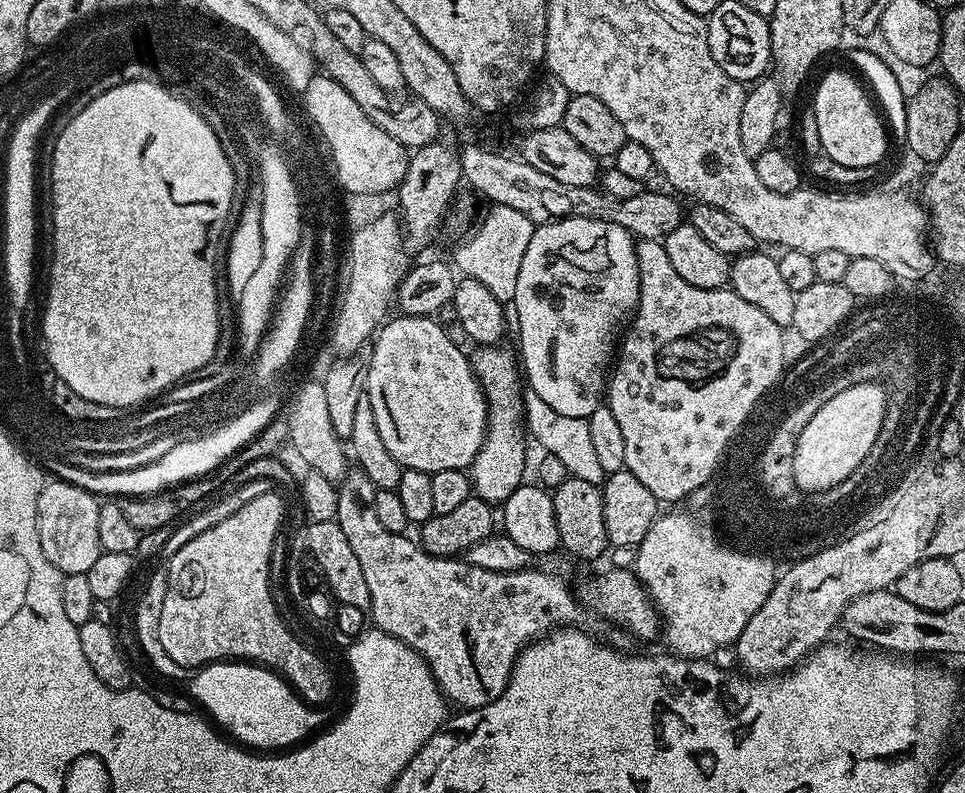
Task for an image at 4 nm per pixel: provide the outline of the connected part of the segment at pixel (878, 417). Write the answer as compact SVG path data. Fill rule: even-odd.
M869 382L854 384L842 390L842 394L834 394L810 422L806 422L806 430L802 430L802 438L798 438L798 446L794 450L794 482L797 489L803 492L815 493L828 491L831 487L836 487L850 474L857 470L870 450L877 447L876 439L884 432L884 416L887 413L887 402L889 393L884 390L880 382Z

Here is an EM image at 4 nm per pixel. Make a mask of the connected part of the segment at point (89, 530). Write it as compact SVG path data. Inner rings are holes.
M64 478L49 479L38 494L36 525L42 554L46 554L46 558L50 558L52 565L64 576L87 573L90 566L98 562L102 551L98 538L100 506L101 501L93 493Z

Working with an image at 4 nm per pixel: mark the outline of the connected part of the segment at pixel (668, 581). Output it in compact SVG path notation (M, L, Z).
M672 512L669 516L657 515L650 530L646 530L646 538L642 538L642 542L634 549L634 571L660 614L662 640L672 647L669 649L675 655L690 660L712 658L719 648L727 644L728 647L735 645L742 630L746 630L746 622L754 618L776 585L778 568L771 564L773 561L767 555L755 556L752 552L739 552L739 547L719 538L710 529L703 528L694 517L684 512Z

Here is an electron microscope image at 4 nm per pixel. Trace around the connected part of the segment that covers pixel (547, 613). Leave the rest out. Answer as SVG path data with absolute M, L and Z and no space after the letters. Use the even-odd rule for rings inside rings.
M359 470L349 471L338 484L338 510L336 524L350 541L354 554L362 566L366 587L370 590L370 615L379 631L398 638L413 648L428 664L441 692L457 709L475 710L494 702L506 690L512 667L523 648L541 639L553 630L577 623L581 605L572 597L568 584L552 572L543 572L533 566L517 572L482 570L464 558L432 556L407 535L386 530L378 522L374 510L374 482Z

